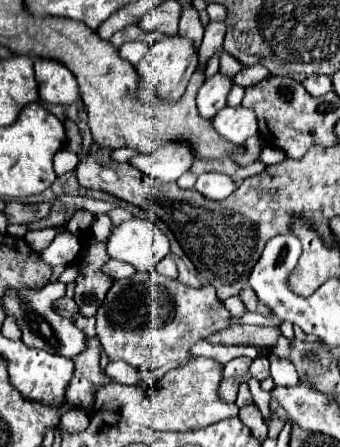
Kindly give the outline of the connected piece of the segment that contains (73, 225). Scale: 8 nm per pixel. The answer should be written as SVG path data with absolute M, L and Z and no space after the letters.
M76 211L76 213L72 215L72 219L68 221L68 231L74 233L74 235L78 235L78 233L84 231L86 227L90 227L92 219L94 219L92 213L88 213L88 211Z

